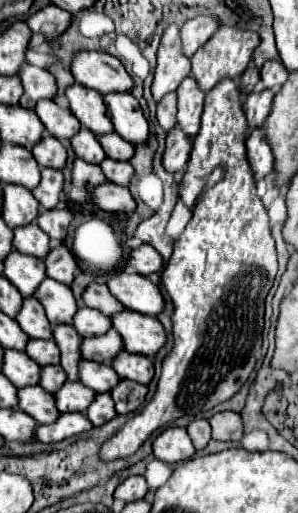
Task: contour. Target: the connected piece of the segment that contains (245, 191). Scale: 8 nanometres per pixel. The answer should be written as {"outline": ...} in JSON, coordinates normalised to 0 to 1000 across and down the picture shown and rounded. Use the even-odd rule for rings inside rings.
{"outline":[[[654,31],[654,35],[641,35],[641,39],[628,39],[628,43],[621,43],[621,47],[614,47],[614,51],[607,51],[607,70],[601,70],[601,47],[567,47],[567,51],[560,51],[560,58],[554,58],[554,62],[547,62],[547,74],[540,74],[540,86],[534,86],[534,101],[527,101],[527,133],[520,133],[520,152],[513,152],[513,168],[507,168],[507,175],[513,175],[513,191],[520,191],[520,195],[527,195],[527,199],[534,199],[534,195],[540,195],[540,199],[534,199],[534,203],[527,203],[527,234],[534,234],[534,242],[540,242],[540,246],[547,246],[547,250],[554,250],[554,253],[560,253],[560,257],[567,257],[567,253],[574,253],[574,250],[581,250],[581,246],[587,246],[587,242],[594,242],[594,238],[601,238],[601,246],[607,246],[607,250],[614,250],[614,253],[621,253],[621,257],[628,257],[628,261],[634,261],[634,265],[654,265],[654,261],[661,261],[661,265],[654,265],[654,269],[648,269],[648,292],[641,292],[641,273],[634,273],[634,265],[621,265],[621,257],[607,257],[607,250],[594,250],[594,246],[587,246],[587,250],[581,250],[581,257],[567,257],[567,265],[560,265],[560,288],[554,288],[554,300],[547,300],[547,324],[554,324],[554,327],[560,327],[560,331],[567,331],[567,335],[594,335],[594,331],[621,331],[621,320],[628,320],[628,331],[621,331],[621,339],[614,339],[614,366],[607,366],[607,378],[601,378],[601,386],[607,386],[607,390],[614,390],[614,394],[621,394],[621,398],[628,398],[628,402],[648,402],[648,425],[641,425],[641,429],[634,429],[634,437],[628,437],[628,441],[621,441],[621,448],[614,448],[614,456],[607,456],[607,460],[601,460],[601,464],[594,464],[594,472],[587,472],[587,483],[581,483],[581,499],[574,499],[574,507],[567,507],[567,511],[560,511],[560,519],[554,519],[554,526],[547,526],[547,530],[540,530],[540,550],[547,550],[547,561],[554,561],[554,569],[560,569],[560,573],[567,573],[567,581],[574,581],[574,585],[581,585],[581,596],[587,596],[587,608],[581,608],[581,616],[574,616],[574,620],[581,620],[581,655],[587,655],[587,671],[581,671],[581,682],[574,682],[574,686],[567,686],[567,690],[560,690],[560,694],[554,694],[554,702],[547,702],[547,725],[540,725],[540,737],[534,737],[534,756],[527,756],[527,764],[520,764],[520,772],[513,772],[513,780],[507,780],[507,784],[500,784],[500,788],[493,788],[493,791],[487,791],[487,795],[480,795],[480,799],[473,799],[473,803],[466,803],[466,807],[460,807],[460,811],[446,811],[446,815],[440,815],[440,819],[433,819],[433,823],[426,823],[426,827],[419,827],[419,830],[413,830],[413,834],[406,834],[406,838],[399,838],[399,842],[393,842],[393,846],[386,846],[386,850],[379,850],[379,854],[372,854],[372,858],[359,858],[359,862],[352,862],[352,865],[346,865],[346,873],[339,873],[339,893],[352,893],[352,897],[386,897],[386,893],[419,893],[419,889],[440,889],[440,885],[446,885],[446,881],[453,881],[453,877],[460,877],[460,873],[466,873],[466,869],[473,869],[473,865],[480,865],[480,862],[487,862],[487,858],[493,858],[493,854],[500,854],[500,846],[507,846],[507,842],[520,842],[520,838],[527,838],[527,834],[540,834],[540,830],[554,830],[554,827],[567,827],[567,823],[574,823],[574,819],[594,819],[594,815],[607,815],[607,811],[634,811],[634,807],[641,807],[641,811],[654,811],[654,815],[668,815],[668,811],[674,811],[674,807],[681,807],[681,803],[688,803],[688,799],[708,799],[708,795],[715,795],[715,791],[728,791],[728,788],[742,788],[742,784],[755,784],[755,780],[768,780],[768,776],[775,776],[775,772],[782,772],[782,768],[789,768],[789,764],[795,764],[795,760],[802,760],[802,756],[809,756],[809,752],[815,752],[815,745],[822,745],[822,741],[829,741],[829,737],[836,737],[836,729],[842,729],[842,725],[849,725],[849,717],[856,717],[856,706],[862,706],[862,690],[869,690],[869,686],[876,686],[876,647],[883,647],[883,604],[889,604],[889,577],[896,577],[896,569],[903,569],[903,561],[909,561],[909,558],[916,558],[916,546],[923,546],[923,534],[930,534],[930,491],[923,491],[923,468],[916,468],[916,460],[909,460],[909,448],[903,448],[903,421],[896,421],[896,409],[889,409],[889,402],[883,402],[883,398],[876,398],[876,394],[869,394],[869,386],[862,386],[862,370],[856,370],[856,351],[849,351],[849,335],[856,335],[856,347],[862,347],[862,351],[876,351],[876,347],[883,347],[883,343],[889,343],[889,339],[903,339],[903,335],[909,335],[909,327],[916,327],[916,296],[903,296],[903,277],[889,277],[889,250],[883,250],[883,238],[889,238],[889,230],[896,230],[896,226],[903,226],[903,218],[909,218],[909,203],[916,203],[916,187],[923,187],[923,183],[916,183],[916,179],[909,179],[909,175],[856,175],[856,179],[842,179],[842,175],[849,175],[849,172],[856,172],[856,164],[862,164],[862,160],[869,160],[869,133],[862,133],[862,129],[856,129],[856,125],[842,125],[842,129],[836,129],[836,133],[829,133],[829,125],[836,125],[836,117],[842,117],[842,105],[849,105],[849,97],[856,97],[856,94],[862,94],[862,90],[869,90],[869,66],[862,66],[862,62],[829,62],[829,58],[809,58],[809,55],[795,55],[795,51],[755,51],[755,47],[748,47],[748,51],[735,51],[735,47],[742,47],[742,43],[735,43],[735,35],[728,35],[728,31]],[[795,148],[809,148],[809,156],[802,156],[802,172],[809,172],[809,179],[815,179],[815,183],[829,183],[829,191],[822,191],[822,203],[815,203],[815,199],[809,199],[809,179],[802,179],[802,172],[795,172],[795,164],[789,164],[789,156],[795,156]],[[822,222],[829,222],[829,234],[836,234],[836,250],[856,250],[856,253],[849,253],[849,257],[842,257],[842,261],[836,261],[836,269],[829,269],[829,267],[826,267],[826,265],[829,265],[829,242],[822,242]],[[701,526],[708,526],[708,530],[715,530],[715,534],[708,534],[708,538],[695,538],[695,530],[701,530]]]}

